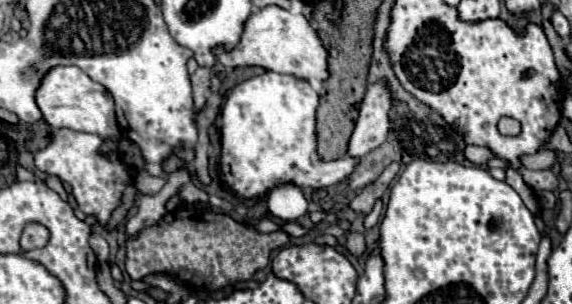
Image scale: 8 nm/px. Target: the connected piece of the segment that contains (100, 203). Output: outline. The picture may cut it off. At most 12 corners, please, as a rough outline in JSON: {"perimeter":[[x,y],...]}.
{"perimeter":[[61,128],[35,154],[107,224],[129,172],[97,154],[101,136]]}

